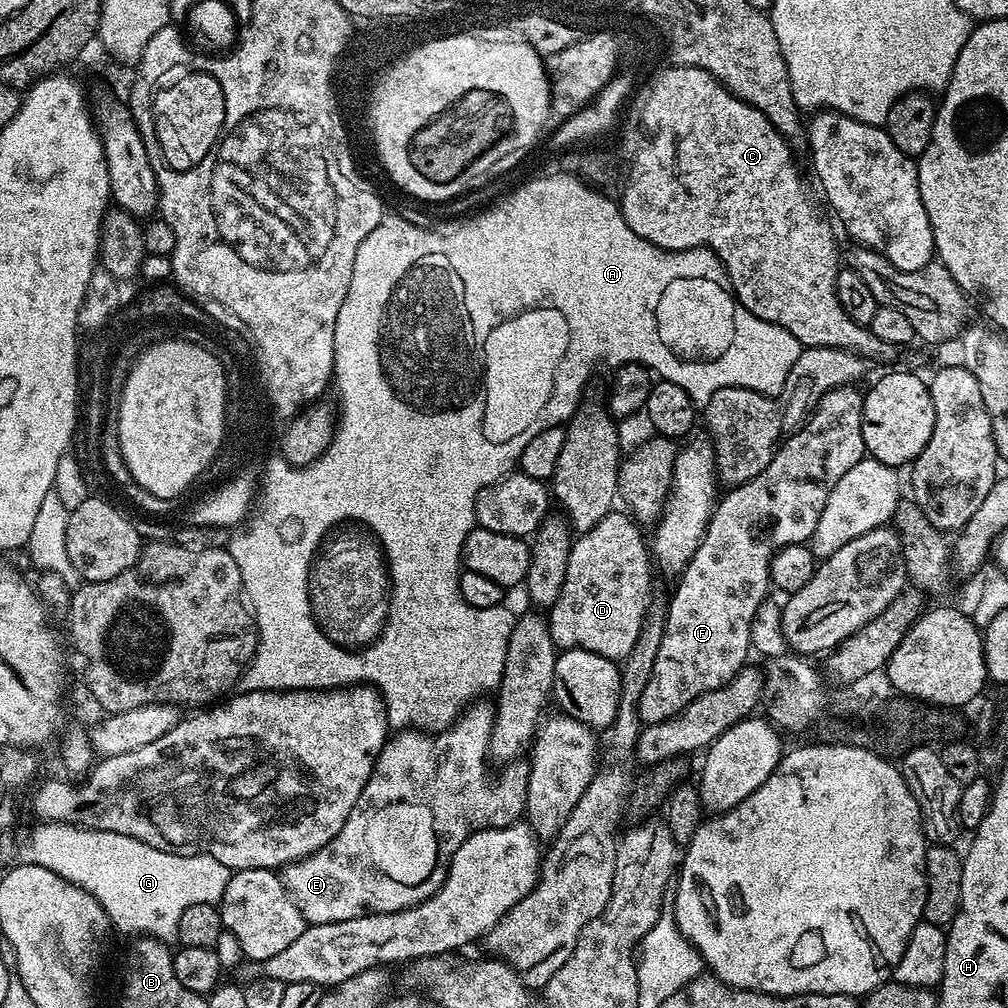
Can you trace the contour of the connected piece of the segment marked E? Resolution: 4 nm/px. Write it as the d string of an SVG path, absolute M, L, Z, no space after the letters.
M476 702L464 709L456 717L452 727L444 729L443 732L435 734L427 730L400 730L391 738L385 740L384 748L380 751L380 756L376 759L376 765L372 767L372 776L366 782L362 794L358 794L358 802L354 802L354 810L350 810L350 818L342 822L342 830L326 846L322 846L313 853L301 860L296 860L292 864L285 864L282 869L282 879L288 893L292 895L294 906L302 914L302 918L308 924L329 924L330 922L342 922L350 918L359 916L370 916L373 912L397 912L403 908L413 908L423 900L428 900L439 888L444 885L444 879L448 877L448 867L452 865L452 856L466 842L466 838L474 832L481 832L487 828L505 828L507 824L515 824L525 815L528 807L528 764L522 762L512 762L508 768L496 781L493 782L488 777L488 743L492 733L492 718L494 708L491 703Z

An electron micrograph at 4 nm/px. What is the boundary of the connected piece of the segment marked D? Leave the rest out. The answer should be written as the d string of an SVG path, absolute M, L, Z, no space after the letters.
M613 510L606 513L595 526L579 533L572 541L562 594L558 594L558 602L554 602L546 616L557 649L581 648L602 654L608 660L623 662L630 650L634 650L634 642L638 642L638 634L646 622L644 607L648 604L648 587L652 584L654 564L646 536L640 533L641 525L631 515L621 512Z

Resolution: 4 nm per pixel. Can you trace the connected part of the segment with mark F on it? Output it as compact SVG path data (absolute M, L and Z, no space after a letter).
M855 383L829 387L828 393L815 401L816 409L814 404L807 419L785 439L774 458L770 458L766 470L753 480L729 487L728 493L719 497L698 550L675 581L676 593L666 607L662 646L658 646L650 682L646 682L646 690L642 690L640 699L640 718L644 724L669 720L703 692L730 682L745 667L747 660L744 659L752 644L752 619L756 617L758 606L770 596L772 555L779 548L810 540L834 484L850 470L850 466L865 459L862 438L864 397L861 389L856 387Z

